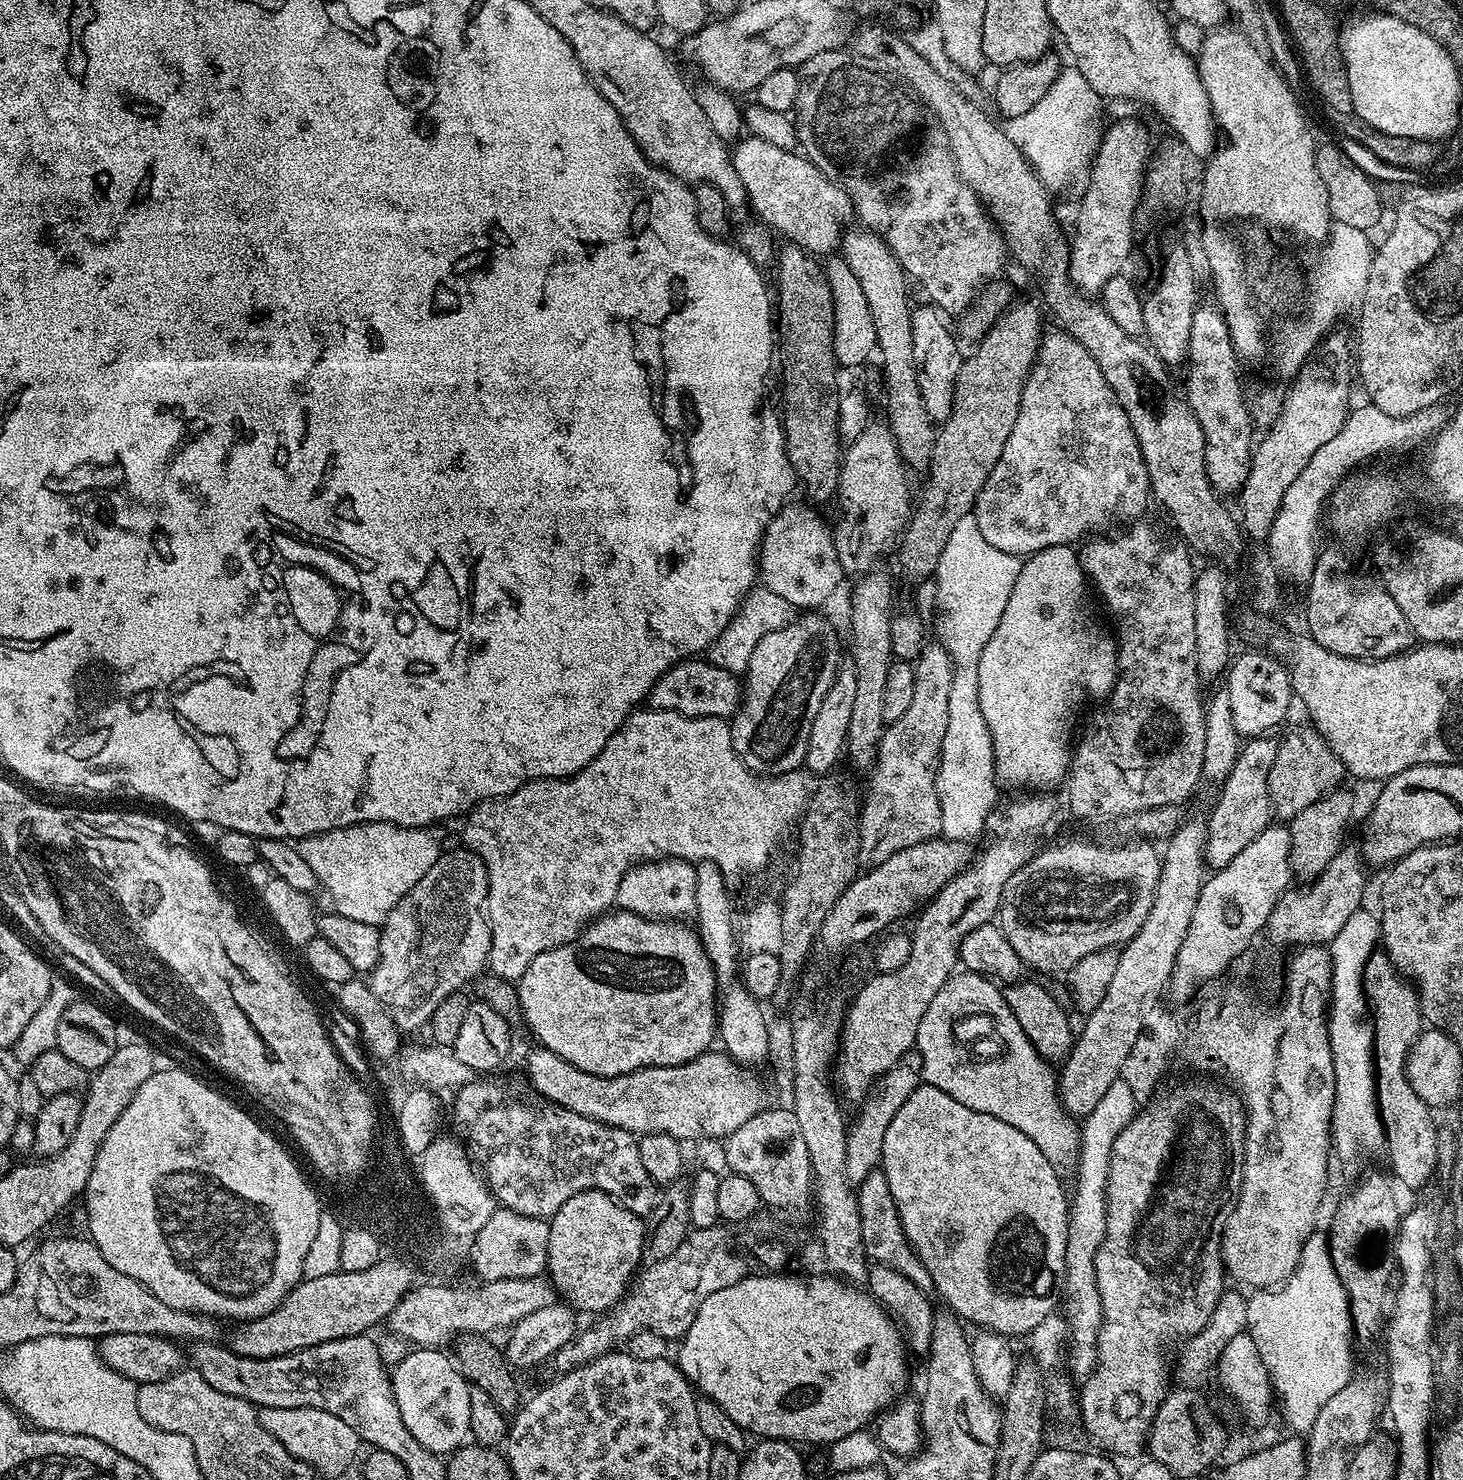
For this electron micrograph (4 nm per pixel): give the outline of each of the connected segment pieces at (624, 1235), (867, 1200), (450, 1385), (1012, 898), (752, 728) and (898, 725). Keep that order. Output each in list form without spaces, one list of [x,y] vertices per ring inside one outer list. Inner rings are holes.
[[[604,1192],[574,1194],[574,1198],[566,1198],[566,1202],[562,1202],[562,1206],[558,1206],[556,1213],[548,1220],[548,1267],[546,1270],[554,1270],[554,1228],[556,1226],[560,1228],[558,1230],[560,1236],[566,1236],[568,1232],[574,1234],[574,1226],[578,1226],[576,1234],[582,1236],[582,1240],[576,1240],[576,1246],[572,1240],[570,1246],[576,1248],[576,1252],[580,1250],[586,1256],[590,1254],[590,1262],[588,1258],[586,1262],[580,1260],[580,1266],[576,1268],[570,1266],[570,1270],[568,1266],[560,1266],[556,1272],[558,1276],[554,1277],[554,1272],[546,1272],[547,1279],[552,1281],[557,1293],[577,1313],[604,1314],[615,1309],[629,1291],[644,1259],[645,1221],[630,1210],[626,1210],[626,1206],[622,1206],[613,1196],[608,1196]],[[574,1218],[582,1218],[582,1220],[574,1220]],[[620,1250],[622,1250],[622,1256],[620,1256]],[[620,1258],[622,1258],[622,1266],[618,1268]]]
[[[883,1171],[871,1172],[865,1180],[859,1181],[855,1194],[858,1214],[862,1220],[865,1257],[869,1261],[885,1264],[898,1270],[898,1274],[910,1278],[910,1282],[914,1282],[914,1286],[925,1290],[931,1289],[930,1274],[926,1270],[926,1266],[922,1266],[918,1254],[908,1244],[906,1234],[902,1230],[902,1222],[898,1218],[898,1206],[894,1206],[894,1194],[890,1194],[890,1182],[886,1182]]]
[[[416,1348],[402,1358],[390,1372],[392,1393],[410,1434],[437,1454],[451,1454],[470,1436],[470,1385],[457,1361],[439,1348]]]
[[[1070,840],[1056,845],[1055,848],[1041,849],[1026,866],[1020,867],[1018,871],[1015,871],[1010,876],[1009,881],[1006,882],[1006,886],[1002,890],[998,923],[1002,934],[1006,938],[1006,942],[1010,942],[1010,946],[1014,946],[1014,954],[1018,954],[1020,961],[1029,969],[1037,968],[1040,972],[1060,972],[1060,974],[1066,974],[1075,964],[1082,962],[1082,958],[1086,958],[1086,954],[1094,954],[1103,948],[1123,946],[1138,934],[1138,930],[1142,929],[1142,924],[1146,921],[1146,916],[1150,913],[1150,908],[1155,900],[1158,878],[1161,874],[1160,861],[1162,858],[1157,847],[1149,841],[1130,840],[1122,843],[1124,844],[1120,846],[1104,846],[1086,840]]]
[[[800,614],[786,627],[774,630],[758,642],[750,666],[742,676],[743,696],[736,715],[731,717],[732,745],[749,765],[765,764],[772,774],[795,772],[807,758],[807,742],[810,740],[811,723],[817,717],[818,708],[835,680],[841,667],[840,640],[832,624],[820,614]]]
[[[939,642],[925,643],[921,654],[914,661],[914,698],[902,718],[891,721],[884,729],[876,763],[871,769],[872,782],[866,788],[860,814],[860,862],[868,868],[876,868],[890,854],[898,850],[937,839],[942,833],[942,806],[938,802],[936,771],[940,765],[942,738],[946,738],[948,699],[952,681],[952,655]]]

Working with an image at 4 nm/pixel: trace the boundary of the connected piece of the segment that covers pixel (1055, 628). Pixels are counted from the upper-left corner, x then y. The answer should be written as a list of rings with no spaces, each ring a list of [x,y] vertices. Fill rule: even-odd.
[[[1067,544],[1050,546],[1041,552],[1027,557],[1021,563],[1018,582],[1014,582],[1014,590],[1010,594],[1010,602],[1006,602],[1006,610],[1002,610],[1002,618],[998,618],[998,626],[994,634],[990,634],[990,642],[982,650],[978,658],[978,702],[982,706],[982,716],[986,718],[986,726],[990,730],[992,749],[994,750],[994,766],[996,779],[1001,785],[1009,784],[1012,788],[1020,788],[1023,784],[1045,784],[1045,789],[1052,790],[1055,784],[1063,785],[1068,778],[1068,770],[1072,766],[1072,753],[1074,739],[1072,740],[1072,727],[1080,716],[1080,707],[1087,700],[1100,700],[1111,696],[1112,688],[1116,684],[1118,675],[1118,645],[1115,635],[1108,632],[1096,621],[1094,613],[1088,609],[1088,592],[1090,581],[1080,565],[1080,558],[1075,547]]]

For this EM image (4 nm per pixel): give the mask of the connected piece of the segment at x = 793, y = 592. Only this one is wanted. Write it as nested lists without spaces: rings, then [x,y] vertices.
[[[787,504],[777,511],[776,516],[768,523],[764,531],[758,553],[758,572],[763,587],[774,594],[781,595],[796,610],[819,609],[816,607],[822,605],[846,578],[834,548],[831,527],[814,512],[816,510],[813,507],[806,506]]]

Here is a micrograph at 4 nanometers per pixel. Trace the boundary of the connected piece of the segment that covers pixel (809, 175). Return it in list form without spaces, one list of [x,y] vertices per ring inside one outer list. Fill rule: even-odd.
[[[748,134],[735,141],[731,149],[734,170],[746,186],[747,201],[759,219],[773,233],[782,235],[789,243],[796,244],[817,258],[827,257],[841,247],[842,227],[853,219],[852,201],[839,184],[835,184],[807,156],[774,146],[762,138]],[[797,154],[797,156],[795,156]],[[825,255],[825,256],[824,256]]]

